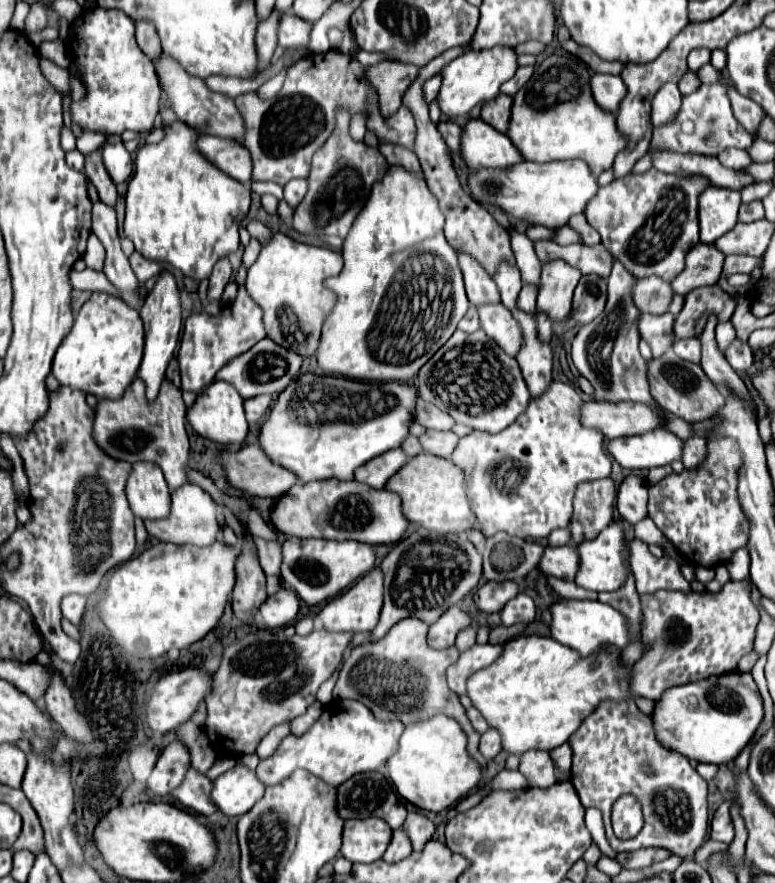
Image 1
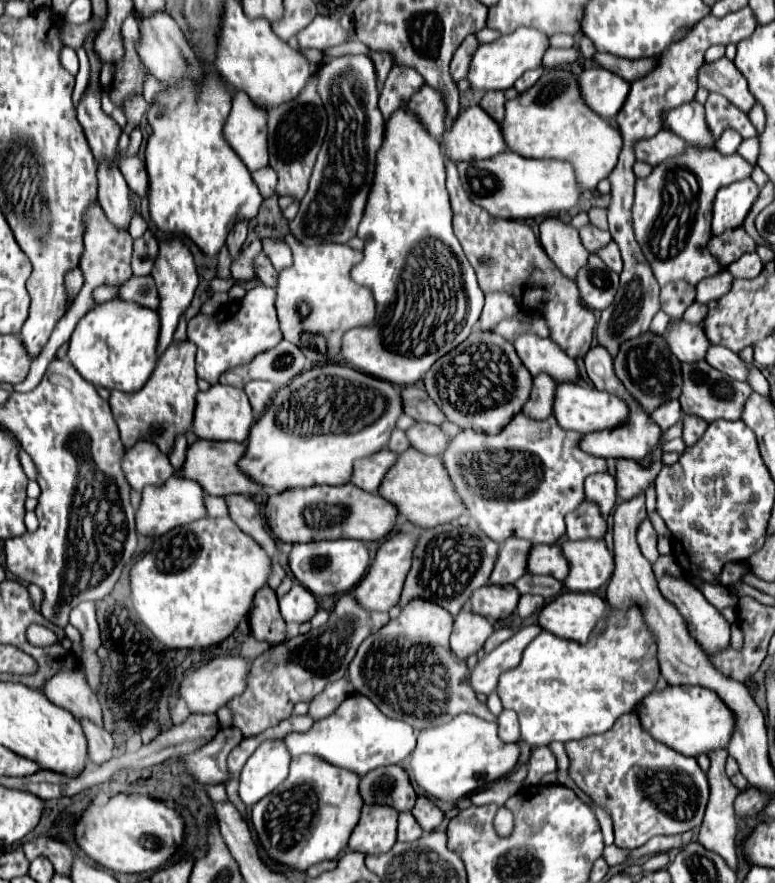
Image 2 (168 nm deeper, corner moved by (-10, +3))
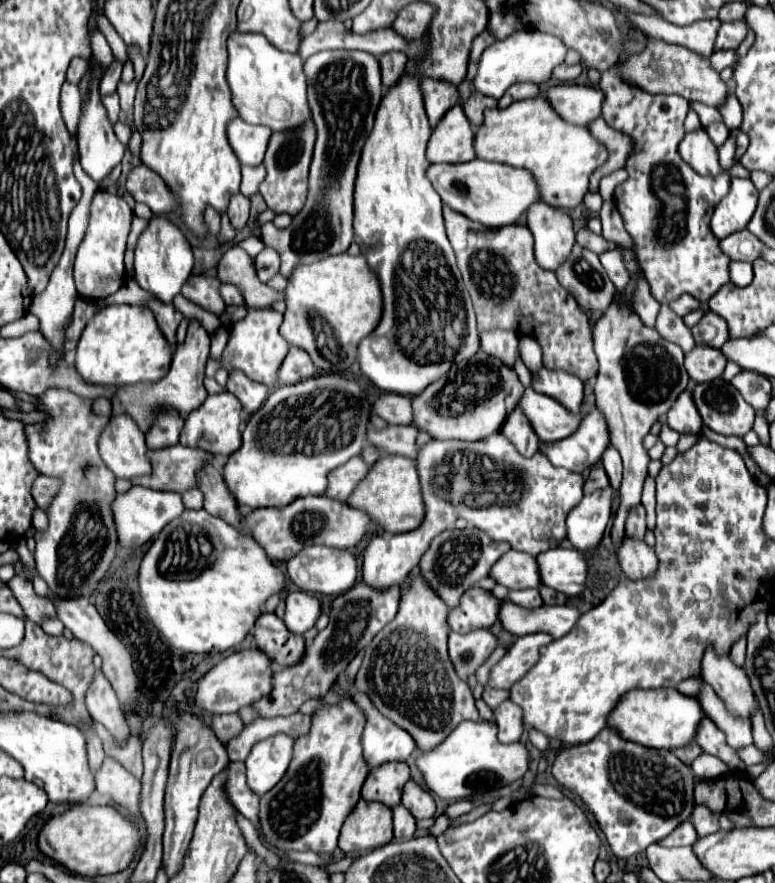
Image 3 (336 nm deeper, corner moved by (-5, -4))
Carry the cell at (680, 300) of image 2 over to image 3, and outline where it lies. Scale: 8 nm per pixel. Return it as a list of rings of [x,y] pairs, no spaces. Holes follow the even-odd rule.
[[[681,294],[679,298],[675,298],[675,300],[669,302],[669,308],[671,308],[675,314],[679,314],[679,316],[689,314],[689,312],[695,310],[697,306],[699,306],[699,302],[697,302],[693,296],[689,296],[689,294]]]

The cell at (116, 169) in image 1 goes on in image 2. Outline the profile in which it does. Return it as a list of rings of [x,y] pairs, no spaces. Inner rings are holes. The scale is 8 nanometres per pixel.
[[[122,157],[120,169],[122,169],[122,175],[124,175],[128,187],[130,187],[136,195],[146,197],[148,175],[146,175],[146,165],[144,165],[144,161],[138,159],[138,157]]]

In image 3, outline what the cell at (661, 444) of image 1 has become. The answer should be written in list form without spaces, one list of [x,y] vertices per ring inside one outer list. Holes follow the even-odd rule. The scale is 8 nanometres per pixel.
[[[595,408],[581,422],[581,430],[577,430],[577,434],[571,434],[561,442],[541,444],[541,452],[545,452],[545,456],[553,462],[553,466],[583,472],[587,468],[593,468],[601,460],[601,454],[607,450],[609,444],[611,438],[607,420],[601,414],[601,410]]]

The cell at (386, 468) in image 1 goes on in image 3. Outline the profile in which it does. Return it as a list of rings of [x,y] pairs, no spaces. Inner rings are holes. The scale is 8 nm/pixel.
[[[353,458],[347,464],[339,466],[337,470],[329,472],[329,486],[327,492],[331,498],[341,498],[347,500],[353,492],[353,488],[365,478],[365,474],[369,472],[369,466],[363,462],[363,458]]]

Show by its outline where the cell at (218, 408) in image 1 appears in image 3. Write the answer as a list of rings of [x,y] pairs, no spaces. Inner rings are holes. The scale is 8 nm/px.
[[[221,392],[215,396],[207,396],[205,402],[185,418],[185,426],[181,430],[181,444],[191,448],[201,448],[211,454],[231,456],[241,446],[241,402],[231,392]]]

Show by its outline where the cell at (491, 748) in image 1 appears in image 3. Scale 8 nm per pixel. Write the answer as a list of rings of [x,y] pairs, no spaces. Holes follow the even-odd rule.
[[[505,700],[495,710],[495,724],[499,726],[499,740],[501,742],[519,742],[523,734],[523,722],[521,722],[521,710],[513,706],[513,702]]]

